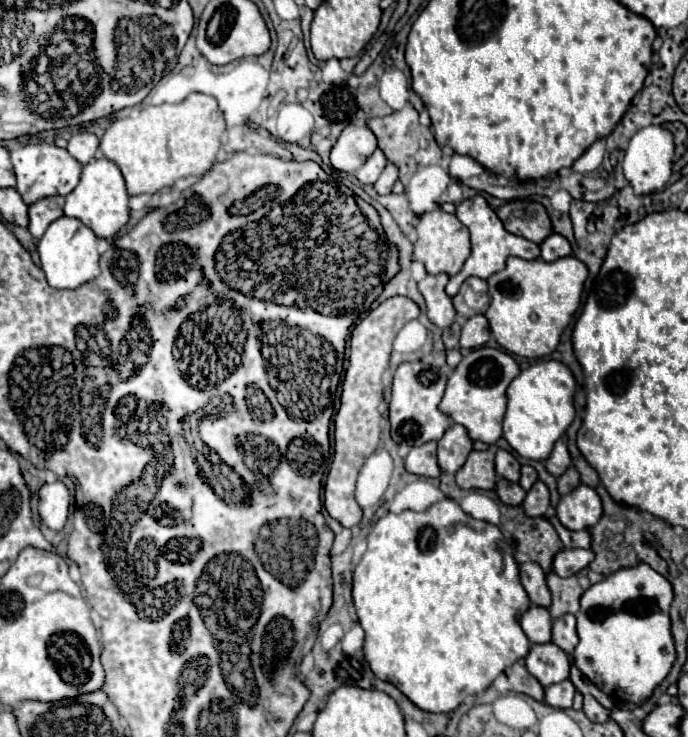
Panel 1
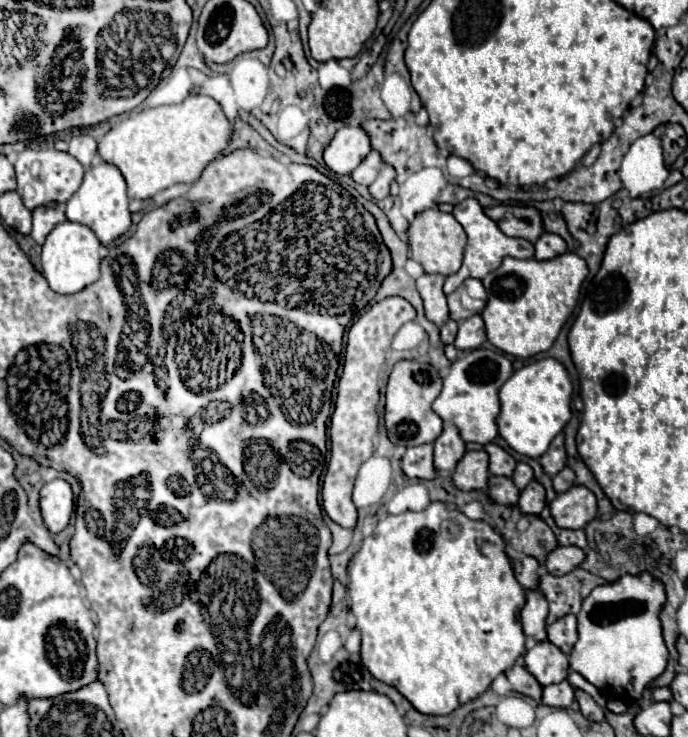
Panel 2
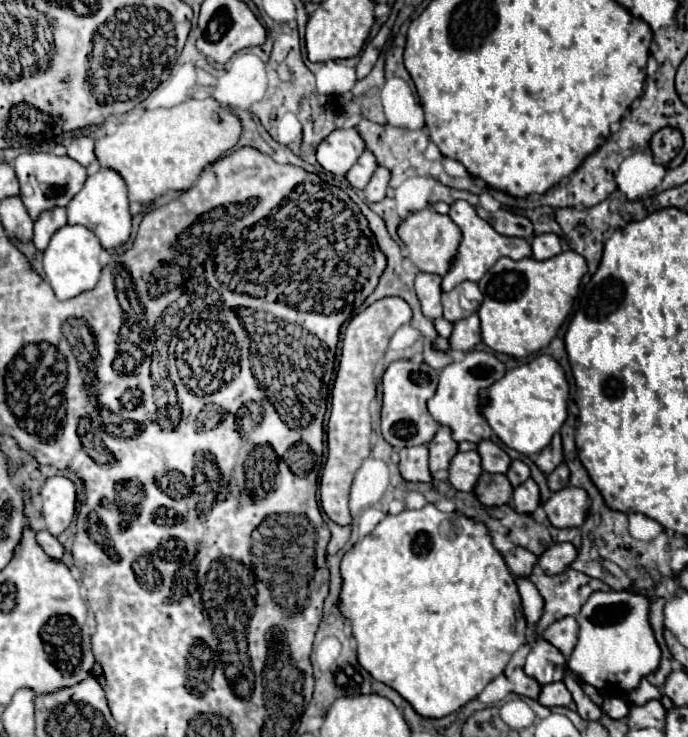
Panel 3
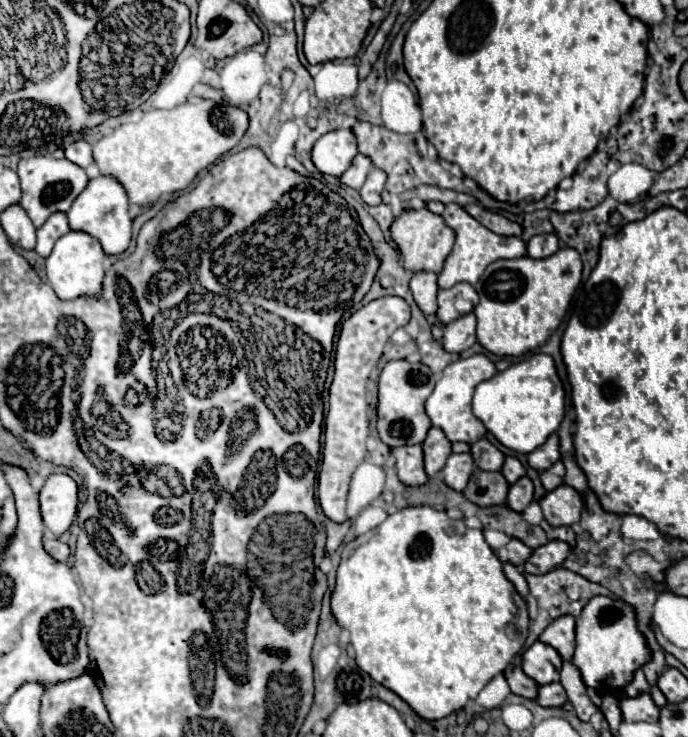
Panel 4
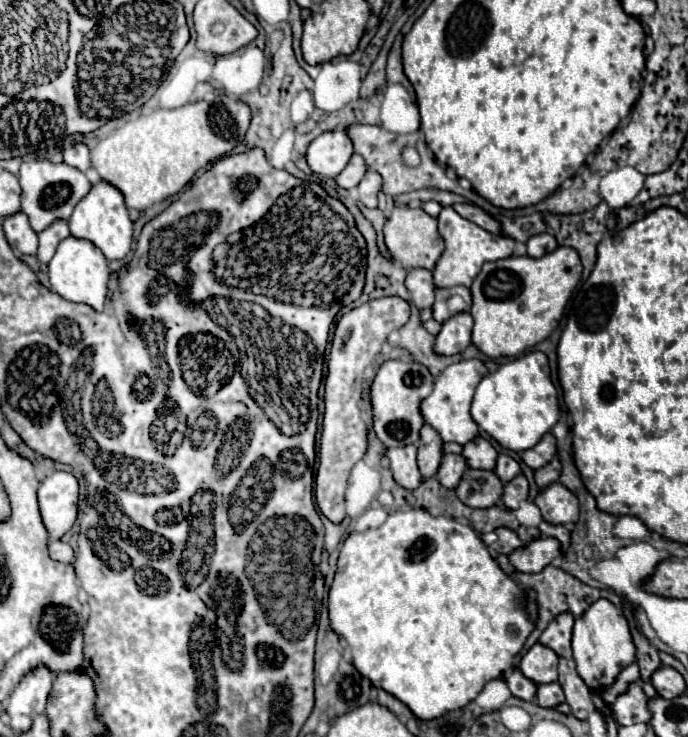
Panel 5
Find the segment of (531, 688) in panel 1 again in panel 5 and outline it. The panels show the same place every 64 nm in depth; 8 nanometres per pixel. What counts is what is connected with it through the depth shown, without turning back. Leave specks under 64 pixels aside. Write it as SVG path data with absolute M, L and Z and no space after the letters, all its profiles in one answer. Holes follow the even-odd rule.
M518 668L506 672L504 674L504 680L506 680L506 684L508 684L508 688L510 688L510 692L514 696L518 696L522 700L534 700L538 686L532 680L528 680Z

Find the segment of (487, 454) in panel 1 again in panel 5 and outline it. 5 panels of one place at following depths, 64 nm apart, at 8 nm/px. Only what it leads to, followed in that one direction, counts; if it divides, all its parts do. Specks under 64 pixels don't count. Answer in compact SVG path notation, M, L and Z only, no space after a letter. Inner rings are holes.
M444 454L442 464L438 468L438 480L446 488L456 488L462 480L464 470L468 468L468 462L462 454Z

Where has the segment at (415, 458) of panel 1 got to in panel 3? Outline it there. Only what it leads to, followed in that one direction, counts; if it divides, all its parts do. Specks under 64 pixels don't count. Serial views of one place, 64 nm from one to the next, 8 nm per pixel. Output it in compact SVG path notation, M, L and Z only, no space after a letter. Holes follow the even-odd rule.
M426 444L400 450L400 474L408 482L432 482Z

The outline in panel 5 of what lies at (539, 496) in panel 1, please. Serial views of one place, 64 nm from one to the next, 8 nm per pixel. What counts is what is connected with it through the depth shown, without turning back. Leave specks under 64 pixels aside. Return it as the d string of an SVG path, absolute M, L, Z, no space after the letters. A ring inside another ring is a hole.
M522 474L516 476L516 480L512 480L512 482L508 482L508 484L504 486L502 504L504 504L506 508L510 508L510 510L516 510L516 508L520 506L520 502L528 498L528 490L530 490L530 486L528 486L526 476L522 476Z

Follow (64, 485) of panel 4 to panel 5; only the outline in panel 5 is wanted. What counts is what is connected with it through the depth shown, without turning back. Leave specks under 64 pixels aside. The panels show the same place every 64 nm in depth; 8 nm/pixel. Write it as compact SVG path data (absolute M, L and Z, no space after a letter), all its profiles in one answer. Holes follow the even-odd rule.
M70 472L50 474L38 488L38 502L50 538L62 538L76 520L78 480Z

